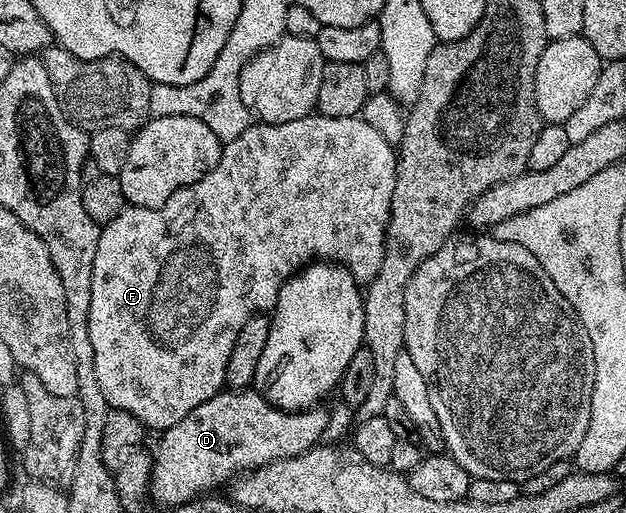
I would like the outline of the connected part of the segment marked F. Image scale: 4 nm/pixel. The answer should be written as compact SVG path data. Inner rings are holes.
M311 114L307 117L299 117L299 121L287 121L286 123L263 123L254 122L243 133L239 133L239 137L228 140L221 148L221 159L217 162L217 167L211 169L199 181L195 181L191 185L187 185L183 189L179 189L173 194L168 201L161 207L135 207L126 206L125 210L119 213L119 217L115 217L110 223L101 227L101 236L99 237L99 245L95 249L95 261L93 262L93 280L91 281L91 313L89 314L89 332L91 333L91 349L95 349L95 377L99 381L99 389L103 389L103 397L112 409L123 409L127 413L131 413L131 417L139 417L139 421L146 429L155 429L154 432L160 433L166 431L171 425L179 425L179 421L183 421L183 417L187 417L187 413L191 413L191 409L199 409L199 405L203 405L203 401L207 401L211 397L221 394L226 386L225 370L227 369L227 357L231 357L231 345L235 345L235 337L239 337L239 329L243 329L243 325L247 325L247 321L252 315L272 312L274 305L277 304L279 293L283 289L283 285L292 275L297 274L302 267L314 261L328 261L338 265L344 265L351 274L357 278L358 284L367 285L375 277L375 273L379 273L379 265L383 265L383 257L385 256L385 234L387 233L387 225L389 224L389 214L391 213L391 193L395 193L395 173L397 172L397 152L394 144L389 143L382 133L373 128L362 117L327 117L326 115Z

